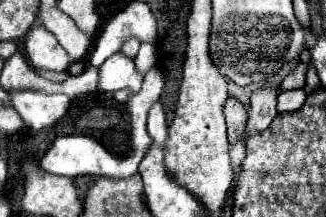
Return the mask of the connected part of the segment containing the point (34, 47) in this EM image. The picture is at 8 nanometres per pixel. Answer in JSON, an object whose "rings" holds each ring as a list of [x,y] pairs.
{"rings":[[[33,25],[25,37],[25,55],[33,67],[65,71],[71,65],[69,55],[59,45],[53,33],[49,33],[43,25]]]}

